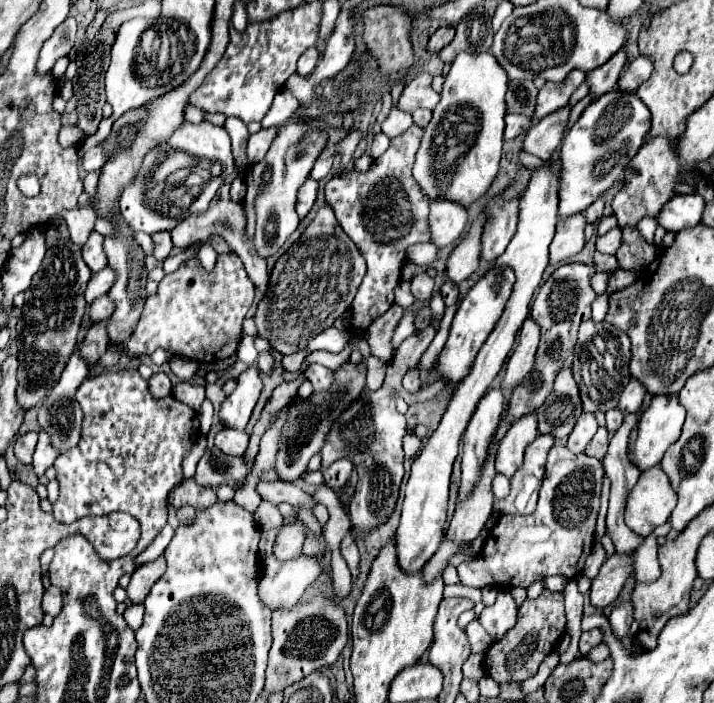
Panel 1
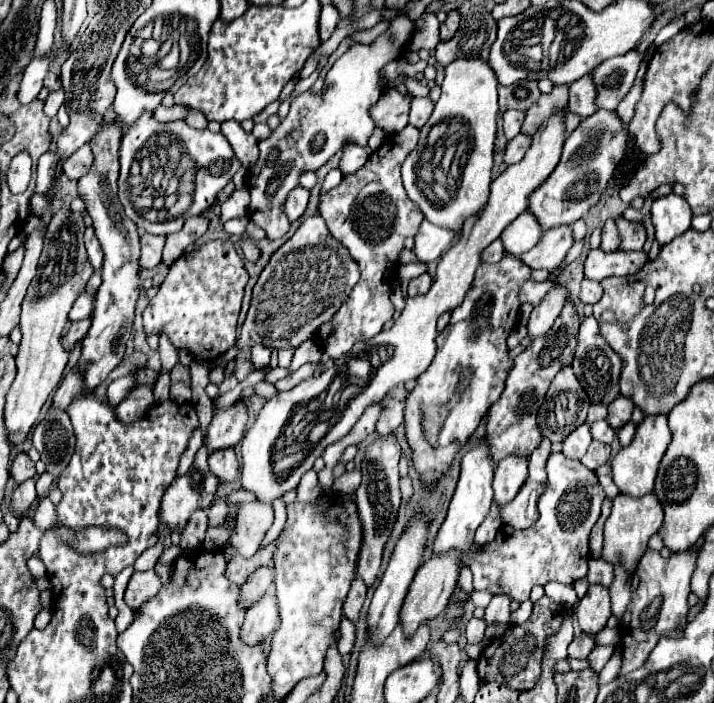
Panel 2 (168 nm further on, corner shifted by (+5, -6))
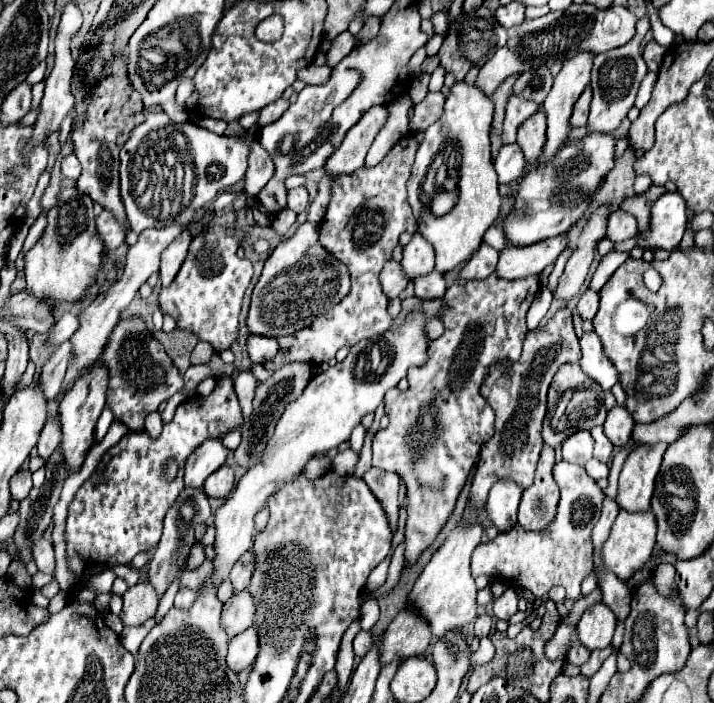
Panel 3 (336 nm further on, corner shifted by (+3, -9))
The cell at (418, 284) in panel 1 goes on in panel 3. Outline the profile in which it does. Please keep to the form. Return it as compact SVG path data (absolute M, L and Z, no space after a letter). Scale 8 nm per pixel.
M431 272L431 274L425 274L421 278L415 278L413 280L415 284L415 296L421 298L421 300L429 300L429 298L439 298L445 294L447 286L445 286L445 280L443 280L443 274L439 272Z

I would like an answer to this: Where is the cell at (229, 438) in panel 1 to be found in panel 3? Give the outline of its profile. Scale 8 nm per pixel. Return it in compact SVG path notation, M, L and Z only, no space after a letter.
M225 464L223 468L215 470L215 474L211 474L203 486L205 486L207 496L215 496L215 498L227 496L227 494L233 490L233 486L235 486L233 468Z

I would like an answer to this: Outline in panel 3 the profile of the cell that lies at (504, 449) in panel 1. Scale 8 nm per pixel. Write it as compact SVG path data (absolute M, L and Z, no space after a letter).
M499 478L499 482L495 482L493 488L489 490L489 498L485 506L489 518L493 520L499 532L507 532L517 524L515 518L517 518L517 506L521 494L523 488L515 486L515 482L511 482L509 478Z

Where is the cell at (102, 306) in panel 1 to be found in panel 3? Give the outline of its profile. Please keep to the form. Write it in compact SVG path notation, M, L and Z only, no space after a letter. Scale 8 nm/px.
M71 340L69 342L63 342L53 354L51 358L43 364L41 368L41 382L45 386L45 396L47 400L53 400L63 384L63 378L65 378L65 372L67 372L67 366L69 366L69 358L71 358Z

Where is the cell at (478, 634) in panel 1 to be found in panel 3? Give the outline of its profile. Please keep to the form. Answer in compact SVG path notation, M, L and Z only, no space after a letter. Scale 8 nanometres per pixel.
M481 614L481 616L475 620L475 624L473 624L473 634L475 634L477 638L483 638L483 636L487 636L487 634L491 632L491 626L493 626L491 616L489 616L489 614Z

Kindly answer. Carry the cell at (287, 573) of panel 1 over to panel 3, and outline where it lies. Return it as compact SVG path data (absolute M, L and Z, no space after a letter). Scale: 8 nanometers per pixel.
M253 624L247 628L247 632L231 638L227 664L229 664L229 668L241 672L255 662L257 652L259 652L259 634L257 634L255 624Z

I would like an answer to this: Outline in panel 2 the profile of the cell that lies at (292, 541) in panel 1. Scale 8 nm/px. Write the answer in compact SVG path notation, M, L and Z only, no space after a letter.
M261 567L255 573L251 573L243 587L239 587L239 607L249 609L253 603L257 603L267 587L273 583L273 567Z

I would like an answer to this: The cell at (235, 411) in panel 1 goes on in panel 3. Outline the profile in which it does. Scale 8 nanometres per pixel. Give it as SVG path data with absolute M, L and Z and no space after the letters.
M209 438L191 454L185 462L185 484L193 488L201 488L205 478L213 474L219 466L225 464L229 450L223 446L221 438Z

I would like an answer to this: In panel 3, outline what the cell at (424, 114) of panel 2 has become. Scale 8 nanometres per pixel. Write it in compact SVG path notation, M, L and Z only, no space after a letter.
M429 92L419 104L415 104L415 112L409 120L411 132L425 132L433 122L437 122L443 114L445 96L441 92Z

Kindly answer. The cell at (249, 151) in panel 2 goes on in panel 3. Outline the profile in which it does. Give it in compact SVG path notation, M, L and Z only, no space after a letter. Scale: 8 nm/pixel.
M251 140L249 146L249 168L245 174L245 192L249 196L257 196L259 190L271 180L273 176L273 160L263 150L263 146L257 140Z

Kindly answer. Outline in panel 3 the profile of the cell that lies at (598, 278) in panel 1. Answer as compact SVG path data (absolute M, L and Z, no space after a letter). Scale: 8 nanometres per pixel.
M587 288L577 302L577 312L581 314L583 320L591 320L597 314L597 306L599 306L599 294Z

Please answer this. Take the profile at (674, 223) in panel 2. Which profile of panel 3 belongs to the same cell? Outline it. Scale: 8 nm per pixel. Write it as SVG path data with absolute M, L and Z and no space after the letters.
M665 192L651 208L651 226L643 234L649 248L673 250L687 228L687 204L681 194Z

